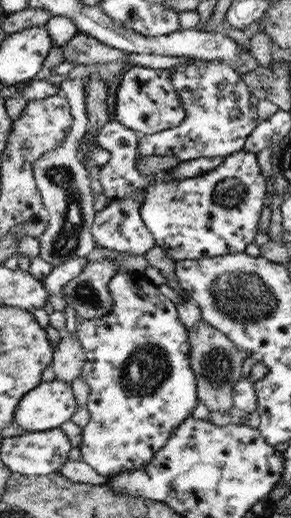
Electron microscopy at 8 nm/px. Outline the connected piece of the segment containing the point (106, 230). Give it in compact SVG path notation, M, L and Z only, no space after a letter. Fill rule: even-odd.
M143 189L135 191L130 197L122 201L109 202L104 210L97 211L93 221L91 232L97 245L106 249L131 253L132 255L143 256L155 245L155 239L151 231L145 226L145 221L141 218L139 207L143 200Z

